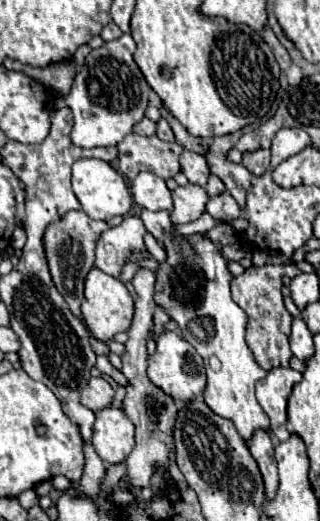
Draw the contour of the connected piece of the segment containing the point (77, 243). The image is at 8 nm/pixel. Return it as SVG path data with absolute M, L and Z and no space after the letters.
M73 210L73 212L67 212L61 220L49 224L49 228L45 230L45 252L47 252L47 262L49 262L53 282L57 290L61 292L61 296L65 298L65 302L69 304L71 312L79 320L83 320L81 310L79 310L81 300L83 300L83 282L89 268L93 268L93 262L95 262L97 238L107 228L109 228L107 222L93 220L83 210Z

